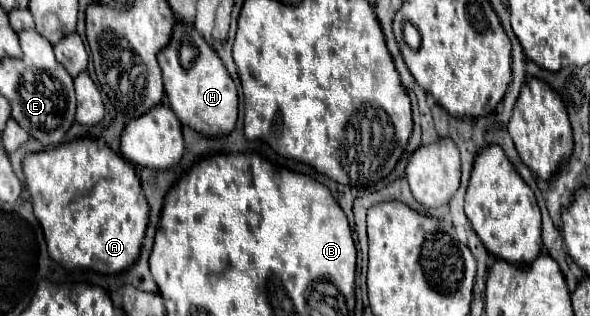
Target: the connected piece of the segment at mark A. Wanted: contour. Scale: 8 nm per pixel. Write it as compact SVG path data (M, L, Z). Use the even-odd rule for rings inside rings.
M78 138L52 150L28 152L22 158L22 172L34 206L34 216L44 230L48 254L66 270L84 266L102 274L116 274L138 260L148 226L148 202L142 194L134 166L116 154L104 140Z

